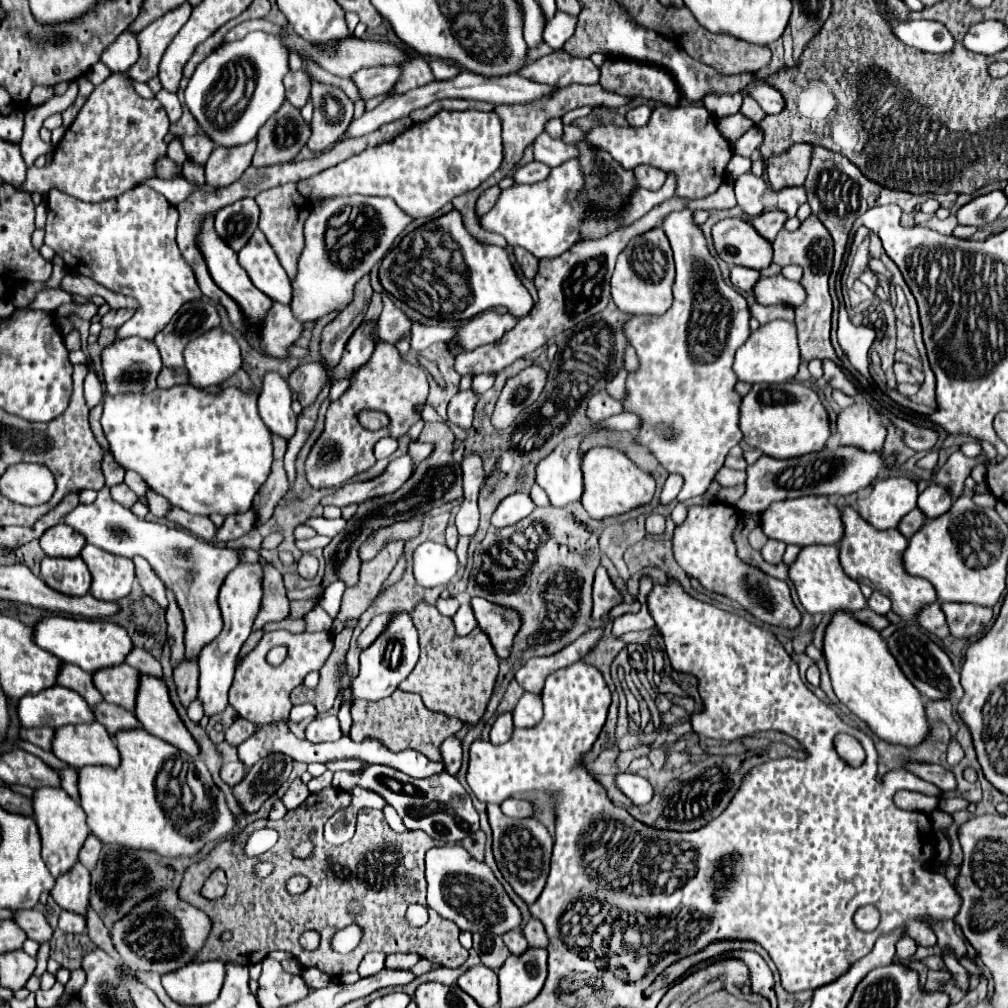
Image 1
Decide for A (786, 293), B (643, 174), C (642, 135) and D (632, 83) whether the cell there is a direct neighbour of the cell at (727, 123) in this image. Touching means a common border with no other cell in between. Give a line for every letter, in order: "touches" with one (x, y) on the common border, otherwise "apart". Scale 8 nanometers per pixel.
A: apart
B: apart
C: touches (721, 134)
D: apart

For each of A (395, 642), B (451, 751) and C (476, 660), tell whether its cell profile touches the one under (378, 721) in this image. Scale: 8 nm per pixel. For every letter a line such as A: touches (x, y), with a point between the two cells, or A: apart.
A: touches (366, 700)
B: touches (442, 743)
C: touches (428, 707)

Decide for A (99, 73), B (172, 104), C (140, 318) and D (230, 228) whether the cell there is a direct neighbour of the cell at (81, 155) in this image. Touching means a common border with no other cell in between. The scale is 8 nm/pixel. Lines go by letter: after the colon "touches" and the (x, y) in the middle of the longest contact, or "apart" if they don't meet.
A: touches (103, 81)
B: touches (164, 108)
C: touches (89, 201)
D: apart

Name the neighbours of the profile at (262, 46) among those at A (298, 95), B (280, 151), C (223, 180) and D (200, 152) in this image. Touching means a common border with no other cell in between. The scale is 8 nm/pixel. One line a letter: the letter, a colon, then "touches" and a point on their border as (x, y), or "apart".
A: touches (284, 85)
B: touches (268, 119)
C: touches (236, 145)
D: touches (209, 138)

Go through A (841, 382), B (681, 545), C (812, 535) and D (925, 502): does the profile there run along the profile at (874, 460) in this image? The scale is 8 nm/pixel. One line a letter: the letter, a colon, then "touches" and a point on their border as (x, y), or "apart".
A: apart
B: touches (736, 543)
C: touches (791, 498)
D: apart

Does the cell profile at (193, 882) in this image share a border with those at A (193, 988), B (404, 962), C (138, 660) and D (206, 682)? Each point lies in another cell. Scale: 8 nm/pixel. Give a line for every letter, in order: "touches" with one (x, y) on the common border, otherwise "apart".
A: touches (210, 960)
B: touches (405, 952)
C: apart
D: apart

